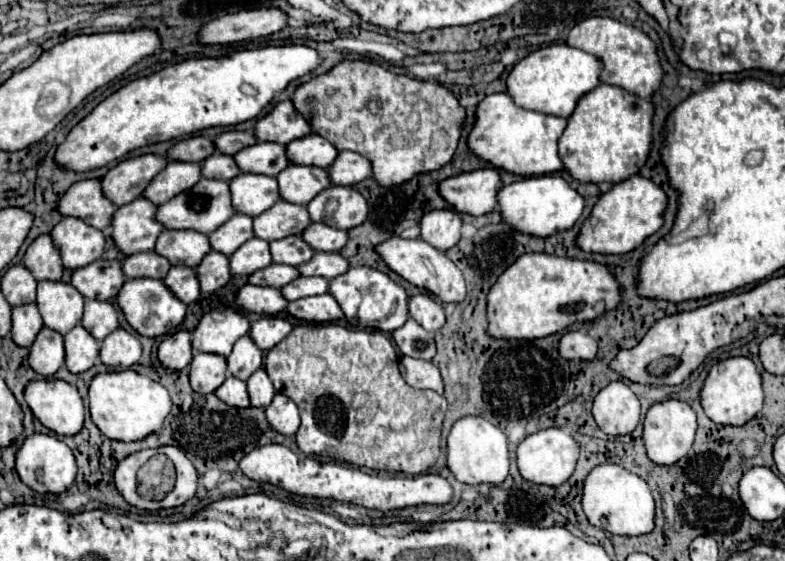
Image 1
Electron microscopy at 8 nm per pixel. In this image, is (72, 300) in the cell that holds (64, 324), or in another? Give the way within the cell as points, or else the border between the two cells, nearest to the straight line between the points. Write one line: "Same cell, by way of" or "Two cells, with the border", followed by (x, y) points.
Same cell, by way of (69, 312)

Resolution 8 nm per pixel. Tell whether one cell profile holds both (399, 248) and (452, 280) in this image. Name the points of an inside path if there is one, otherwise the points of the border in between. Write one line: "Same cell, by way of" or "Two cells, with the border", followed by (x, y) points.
Same cell, by way of (434, 256)

